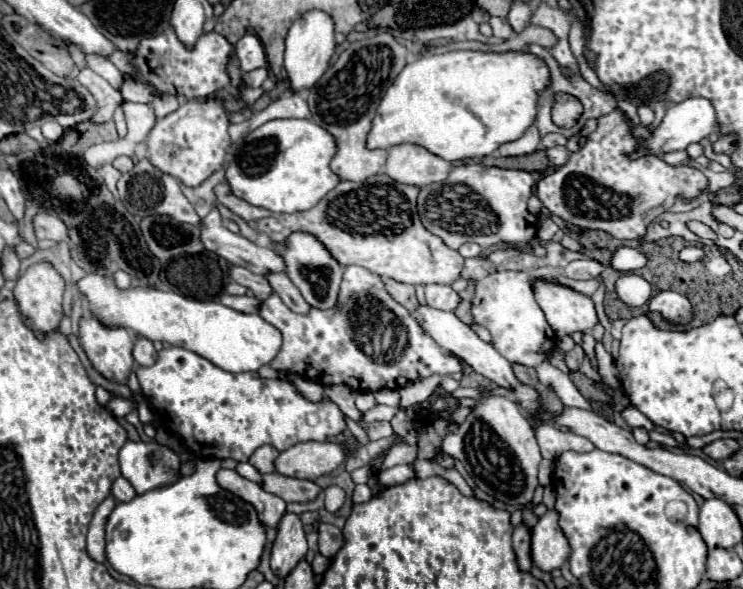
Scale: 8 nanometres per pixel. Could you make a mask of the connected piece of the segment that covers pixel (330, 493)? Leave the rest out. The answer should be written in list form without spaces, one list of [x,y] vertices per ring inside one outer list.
[[[327,487],[325,489],[325,507],[327,511],[335,513],[345,501],[345,491],[341,487]]]

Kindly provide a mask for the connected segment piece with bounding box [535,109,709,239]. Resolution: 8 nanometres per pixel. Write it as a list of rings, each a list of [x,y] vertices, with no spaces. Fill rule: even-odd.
[[[615,109],[613,113],[597,119],[597,129],[587,137],[581,151],[571,153],[565,165],[543,175],[543,179],[537,183],[535,193],[543,203],[543,207],[549,209],[549,213],[561,217],[569,225],[581,227],[583,231],[597,229],[609,233],[615,239],[643,239],[647,233],[647,225],[653,219],[657,219],[663,211],[673,207],[677,197],[689,203],[707,191],[709,181],[699,169],[689,165],[669,165],[659,155],[647,153],[643,157],[631,159],[631,155],[637,151],[639,151],[639,141],[631,135],[631,129],[623,121],[623,113]]]

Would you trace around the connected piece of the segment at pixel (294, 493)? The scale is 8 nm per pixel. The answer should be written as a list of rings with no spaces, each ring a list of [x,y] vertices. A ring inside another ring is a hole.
[[[279,473],[263,475],[261,487],[267,493],[281,497],[283,501],[299,501],[299,503],[315,499],[317,493],[321,491],[321,487],[317,487],[313,481],[303,481],[303,479],[295,479],[295,477],[287,477]]]

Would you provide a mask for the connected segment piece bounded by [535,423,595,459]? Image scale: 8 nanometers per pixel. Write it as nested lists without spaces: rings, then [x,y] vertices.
[[[541,423],[535,427],[535,439],[541,447],[541,455],[545,459],[557,459],[563,451],[577,451],[587,453],[593,451],[593,443],[585,437],[579,437],[571,431],[559,431],[559,427]]]

